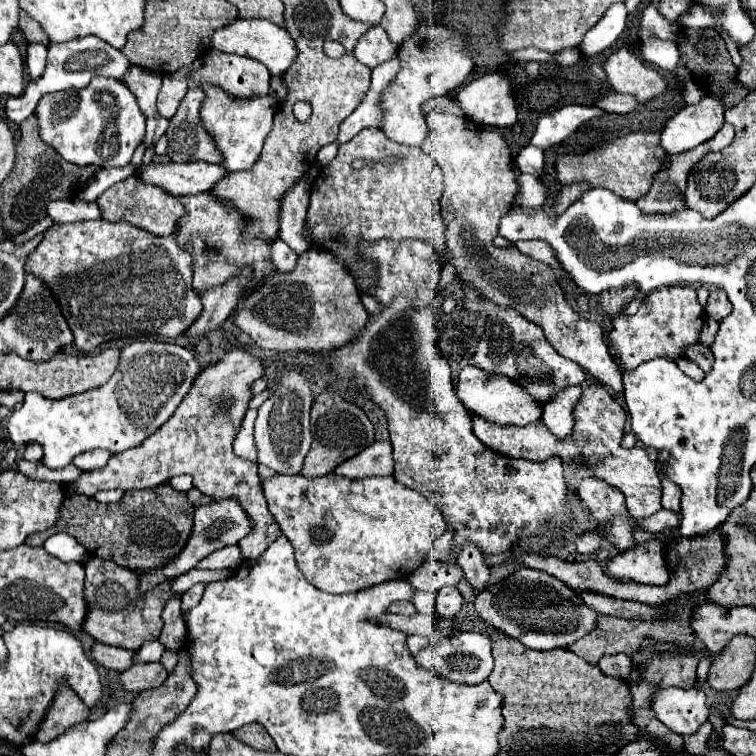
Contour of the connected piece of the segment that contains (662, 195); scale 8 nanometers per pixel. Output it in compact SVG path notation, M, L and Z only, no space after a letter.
M724 124L724 128L718 130L718 134L714 138L710 138L706 144L700 144L698 148L690 150L690 152L682 152L678 156L670 156L666 154L662 158L662 166L660 170L654 174L654 180L650 184L650 190L646 192L644 198L638 198L636 204L640 208L640 212L646 212L646 214L672 214L676 210L686 210L688 204L684 200L684 190L686 190L686 180L688 180L688 174L690 174L690 168L702 158L706 156L708 152L718 152L722 148L726 148L734 138L734 128L730 124Z

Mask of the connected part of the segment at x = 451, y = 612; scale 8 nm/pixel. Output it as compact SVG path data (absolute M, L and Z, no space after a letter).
M446 586L442 590L438 590L438 598L436 598L436 612L440 618L448 618L452 620L454 616L458 616L462 610L462 594L458 592L458 588Z

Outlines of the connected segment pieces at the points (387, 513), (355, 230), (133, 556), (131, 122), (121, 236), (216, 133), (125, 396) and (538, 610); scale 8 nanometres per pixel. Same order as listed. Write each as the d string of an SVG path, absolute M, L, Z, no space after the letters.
M274 474L262 482L262 490L268 510L284 536L294 544L298 568L310 584L328 594L360 592L388 580L404 580L426 562L434 540L446 532L446 522L438 508L434 508L434 504L430 504L420 492L398 484L394 476L342 478L338 474L326 474L318 478L304 478Z
M364 128L360 134L356 134L350 142L342 144L338 148L338 156L322 168L320 176L312 184L310 194L310 206L306 216L306 240L310 242L310 248L316 250L328 250L348 272L352 272L352 278L356 282L356 288L360 294L374 292L378 284L378 264L374 260L368 260L360 252L360 242L376 242L382 238L390 240L426 240L434 248L440 262L444 262L446 256L446 226L442 222L440 214L440 198L442 198L442 170L422 148L410 148L392 142L380 128Z
M166 482L156 488L124 492L122 500L112 504L102 504L88 496L68 496L64 500L62 514L64 516L60 516L52 528L30 534L26 544L40 546L46 536L66 532L74 536L92 556L142 572L160 568L174 560L186 546L194 526L194 504L188 500L186 492L178 492Z
M94 76L92 82L82 90L68 90L58 94L46 94L36 106L36 118L40 124L40 136L50 144L64 160L72 164L96 164L102 168L126 166L132 160L136 148L144 142L146 136L146 116L138 108L134 94L118 80Z
M84 220L84 222L74 222L74 224L52 224L46 232L42 242L38 244L38 248L28 256L26 266L24 266L26 274L38 278L46 288L50 288L52 296L58 300L58 306L62 308L62 314L66 316L66 322L70 324L70 330L74 334L74 344L78 350L82 352L92 352L96 346L110 342L110 340L120 340L120 338L136 338L136 336L162 336L168 340L174 340L176 336L180 336L186 328L190 328L190 324L200 316L202 312L202 302L198 300L198 296L192 292L192 268L190 268L190 254L184 252L178 244L174 234L170 236L154 236L150 232L142 232L142 228L134 228L134 224L126 224L126 222L108 222L108 220Z
M204 84L202 88L206 92L206 104L202 106L202 120L204 120L206 130L214 138L216 146L224 154L222 166L230 172L250 170L262 154L262 146L272 128L272 120L274 120L278 102L269 95L249 99L234 98L210 84Z
M132 342L122 350L118 372L98 390L60 400L26 392L22 406L8 420L10 440L14 444L38 442L44 448L42 464L52 470L66 468L78 454L97 448L120 454L142 444L176 412L200 370L188 348L170 342Z
M518 568L506 580L482 590L474 600L474 608L492 628L498 628L506 636L516 634L524 646L536 650L570 646L592 632L598 620L598 612L586 608L586 604L574 596L572 588L546 572L530 568Z

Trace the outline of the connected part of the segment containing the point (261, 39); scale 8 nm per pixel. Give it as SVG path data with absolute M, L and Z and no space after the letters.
M238 18L232 24L216 30L214 36L212 36L212 48L220 50L220 52L230 52L230 54L256 58L266 68L270 68L272 76L288 70L292 60L296 60L296 56L298 56L298 50L296 50L296 44L294 44L292 36L284 28L280 28L280 26L276 26L268 20L262 20L262 18L252 18L252 20Z

